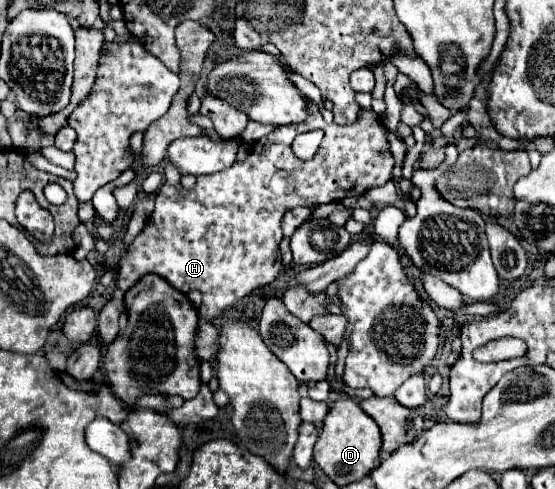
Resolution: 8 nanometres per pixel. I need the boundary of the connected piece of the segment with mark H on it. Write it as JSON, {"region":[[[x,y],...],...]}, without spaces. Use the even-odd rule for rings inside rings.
{"region":[[[311,102],[311,118],[309,118],[307,122],[289,124],[289,126],[277,126],[269,136],[265,136],[265,138],[261,138],[259,142],[253,144],[251,154],[249,154],[249,158],[247,158],[245,162],[235,162],[231,168],[227,168],[227,170],[223,170],[223,172],[199,176],[193,190],[181,190],[181,192],[177,192],[173,186],[163,184],[163,186],[159,188],[159,192],[157,192],[157,198],[155,198],[155,210],[153,210],[153,214],[149,216],[149,220],[147,220],[145,228],[143,228],[143,232],[133,240],[133,244],[129,246],[129,252],[119,260],[117,286],[127,292],[127,290],[129,290],[131,286],[135,286],[145,274],[159,274],[159,276],[165,278],[171,286],[175,286],[179,292],[189,292],[189,290],[199,290],[199,292],[203,292],[198,313],[203,320],[213,322],[213,320],[221,318],[223,312],[229,310],[233,304],[237,304],[241,298],[245,298],[247,294],[251,294],[255,288],[261,288],[261,286],[265,286],[265,284],[271,284],[271,282],[277,278],[277,274],[279,274],[279,270],[281,270],[281,266],[279,266],[279,262],[277,262],[279,242],[283,240],[283,228],[281,228],[281,224],[283,224],[283,216],[285,216],[287,210],[297,208],[297,206],[319,206],[319,204],[323,204],[323,202],[339,202],[339,200],[343,200],[343,198],[347,198],[347,196],[361,196],[361,194],[365,194],[369,188],[373,188],[373,186],[385,186],[385,184],[389,182],[389,178],[393,176],[391,162],[395,162],[395,160],[393,160],[393,156],[391,156],[391,152],[389,152],[389,142],[387,142],[387,136],[385,136],[385,130],[383,130],[383,118],[379,118],[373,110],[363,110],[363,118],[359,118],[357,124],[337,125],[335,123],[326,123],[325,120],[323,120],[323,116],[321,116],[321,112],[319,112],[319,108]],[[317,128],[321,128],[321,130],[325,132],[323,142],[321,142],[317,154],[315,154],[309,162],[297,160],[297,158],[293,156],[293,152],[291,152],[291,142],[293,142],[293,138],[295,138],[299,132],[317,130]]]}

